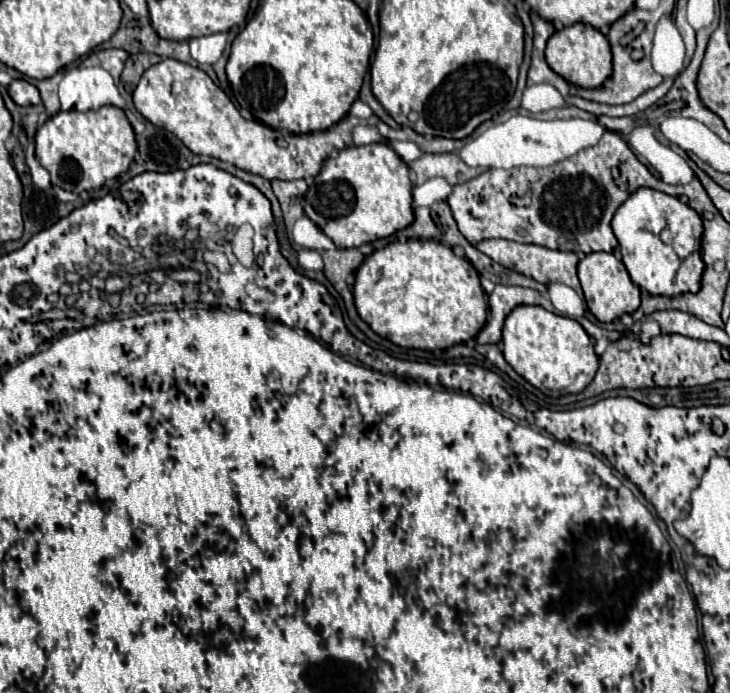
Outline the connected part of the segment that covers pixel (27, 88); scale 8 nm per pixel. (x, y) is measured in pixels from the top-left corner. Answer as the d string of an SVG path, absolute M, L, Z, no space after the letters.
M24 79L12 81L10 87L8 87L8 93L10 93L12 101L14 101L16 105L22 105L22 107L26 107L26 105L38 105L38 103L40 103L40 93L38 93L38 89L36 89L32 83L24 81Z

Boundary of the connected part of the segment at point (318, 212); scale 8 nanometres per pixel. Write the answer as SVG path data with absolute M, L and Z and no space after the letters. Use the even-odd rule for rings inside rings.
M384 143L348 147L326 161L316 183L306 193L306 215L340 249L360 247L414 223L414 199L410 169L396 151ZM328 221L328 223L324 223Z

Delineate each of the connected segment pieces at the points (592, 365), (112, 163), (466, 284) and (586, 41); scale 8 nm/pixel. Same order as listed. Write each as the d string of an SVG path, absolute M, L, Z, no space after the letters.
M520 305L506 317L502 353L518 375L548 397L584 391L592 383L600 363L594 353L594 341L578 321L546 311L540 305Z
M104 105L96 111L86 111L86 113L74 109L58 111L36 133L36 159L50 173L52 185L64 191L72 191L76 195L80 195L82 191L100 189L108 179L114 179L124 171L128 171L130 163L134 161L134 155L136 155L134 129L126 119L124 111L114 105Z
M412 239L406 243L390 243L374 251L356 271L354 301L360 317L380 337L406 349L448 349L456 343L470 341L486 325L486 293L472 263L438 241Z
M574 23L562 31L556 31L546 45L546 61L568 83L584 89L596 89L612 75L612 51L608 39L584 23Z

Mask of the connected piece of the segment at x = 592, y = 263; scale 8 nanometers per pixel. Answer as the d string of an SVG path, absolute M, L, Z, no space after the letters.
M590 253L578 263L578 277L584 299L600 323L612 323L626 313L634 313L640 305L640 287L632 283L624 263L612 253Z

